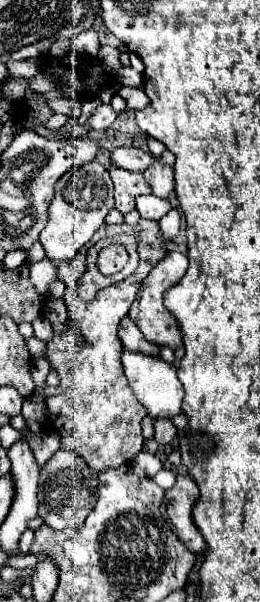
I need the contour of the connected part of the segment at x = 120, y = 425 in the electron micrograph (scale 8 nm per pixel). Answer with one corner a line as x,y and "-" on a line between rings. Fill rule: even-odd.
141,219
129,233
139,233
139,269
123,281
113,283
113,287
105,287
105,291
97,293
93,303
73,301
65,303
69,311
71,325
63,333
55,333
51,341
47,341
47,361
59,373
61,385
67,389
65,395
47,397
49,419
47,421
56,434
63,437
63,449
71,449
79,453
95,471
105,471
111,467
119,467
129,463
143,449
141,435
141,419
145,417
145,407
133,395
125,371
121,367
121,339
117,335
119,321
129,313
131,303
139,291
141,281
149,275
149,271
167,255
167,243
161,239
159,223
151,219
-
77,329
85,337
85,349
73,351
71,331

